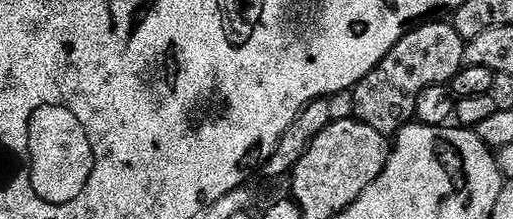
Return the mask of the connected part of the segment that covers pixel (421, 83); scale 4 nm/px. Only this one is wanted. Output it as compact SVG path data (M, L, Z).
M434 21L423 22L407 31L406 36L387 53L384 61L380 61L380 65L376 65L376 69L372 69L372 73L368 73L368 77L364 77L352 88L352 96L354 95L353 118L358 119L364 125L372 125L372 129L376 129L376 133L387 137L397 135L407 123L414 119L416 97L420 97L420 93L424 93L424 89L428 89L432 85L449 84L450 80L454 79L456 73L461 71L464 66L467 40L462 39L460 33L456 33L453 22L430 22Z

